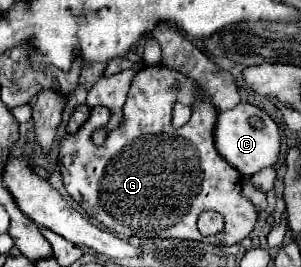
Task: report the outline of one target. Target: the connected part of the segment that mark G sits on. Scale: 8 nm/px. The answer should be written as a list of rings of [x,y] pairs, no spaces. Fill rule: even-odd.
[[[144,67],[144,69],[140,69],[140,71],[134,75],[132,87],[130,87],[130,91],[128,91],[128,99],[126,99],[122,111],[124,111],[124,123],[120,125],[120,129],[110,131],[110,133],[106,135],[106,141],[104,141],[102,145],[96,145],[96,143],[92,141],[92,133],[94,133],[96,129],[106,127],[106,123],[108,123],[108,119],[110,119],[110,109],[106,109],[106,107],[94,107],[92,113],[90,113],[90,119],[80,127],[80,131],[74,133],[74,135],[68,135],[68,137],[62,141],[62,145],[60,145],[60,163],[62,163],[62,165],[60,165],[60,173],[62,173],[64,187],[66,187],[66,191],[70,193],[70,197],[84,207],[84,211],[86,211],[88,215],[92,215],[94,219],[98,219],[98,221],[100,221],[102,225],[106,225],[110,231],[114,231],[114,233],[118,233],[118,235],[124,235],[124,237],[130,237],[130,235],[134,235],[134,233],[154,233],[154,235],[136,235],[136,237],[174,237],[174,239],[194,239],[194,241],[202,241],[204,237],[202,237],[202,233],[198,231],[196,221],[198,221],[198,215],[200,215],[202,211],[212,209],[212,211],[218,211],[218,213],[224,217],[224,229],[222,229],[222,233],[218,233],[218,235],[214,235],[214,237],[206,237],[206,243],[216,243],[216,245],[234,245],[234,243],[242,241],[242,239],[254,229],[256,219],[258,219],[258,211],[256,211],[256,207],[242,195],[242,175],[240,175],[224,157],[220,157],[220,153],[218,153],[216,147],[214,147],[214,135],[212,135],[212,131],[214,131],[214,121],[216,121],[216,117],[218,117],[218,111],[212,107],[210,99],[200,99],[200,97],[198,97],[196,85],[194,85],[192,79],[188,79],[188,77],[184,77],[182,73],[178,73],[178,71],[174,71],[174,69],[168,69],[168,67]],[[174,103],[188,103],[188,105],[192,103],[192,117],[190,117],[190,121],[188,121],[186,125],[178,127],[178,129],[172,125],[172,109],[174,109]]]

